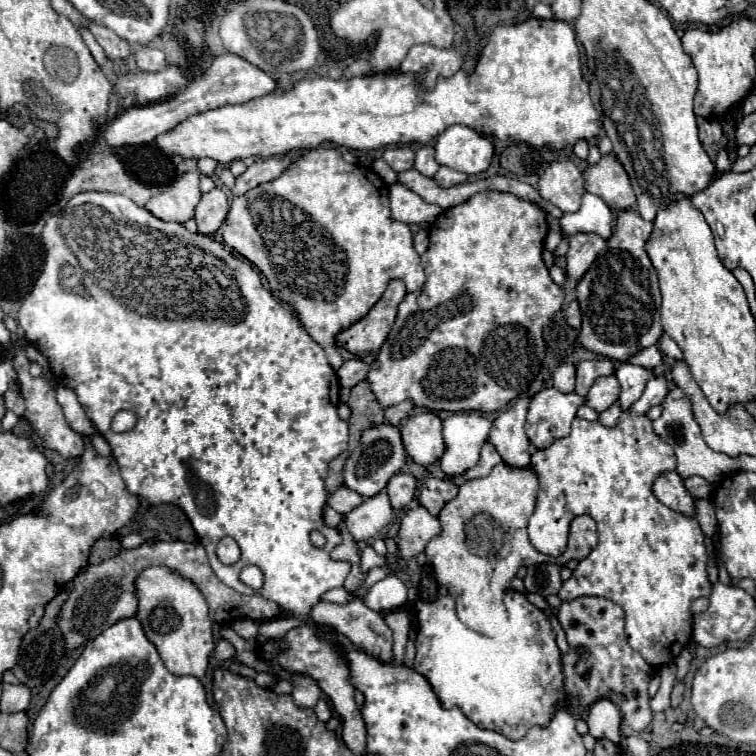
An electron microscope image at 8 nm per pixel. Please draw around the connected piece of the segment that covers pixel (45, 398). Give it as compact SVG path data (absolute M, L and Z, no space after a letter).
M17 340L17 342L15 342L15 358L11 358L11 360L13 360L13 364L15 364L15 368L17 368L17 374L19 374L19 390L21 390L21 396L25 398L25 406L27 406L25 418L27 418L27 420L31 422L31 426L33 426L33 432L35 432L33 440L35 440L35 444L37 444L37 446L51 448L51 450L57 450L57 452L59 452L61 456L65 456L65 458L81 456L81 454L83 454L83 446L85 446L85 444L83 444L83 436L81 436L79 432L75 432L75 430L67 424L67 420L65 420L65 416L63 416L63 410L61 410L59 402L55 400L55 386L51 386L43 376L39 376L39 378L29 376L29 360L27 360L25 354L23 354L21 342L23 342L23 340Z

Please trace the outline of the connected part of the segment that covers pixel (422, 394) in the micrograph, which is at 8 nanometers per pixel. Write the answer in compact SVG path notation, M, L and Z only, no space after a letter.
M477 192L467 202L439 214L429 228L429 248L421 256L427 280L419 292L407 294L399 304L393 330L367 376L383 408L413 398L425 408L497 412L527 392L545 356L543 326L563 304L563 290L549 278L541 258L547 232L545 214L509 192Z

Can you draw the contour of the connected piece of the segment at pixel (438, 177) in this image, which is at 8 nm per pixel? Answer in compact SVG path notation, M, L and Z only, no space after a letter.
M441 166L439 172L435 174L435 182L443 188L449 188L449 186L455 186L455 184L463 184L467 182L469 174L465 172L459 172L459 170L453 170L453 168L447 168L447 166Z

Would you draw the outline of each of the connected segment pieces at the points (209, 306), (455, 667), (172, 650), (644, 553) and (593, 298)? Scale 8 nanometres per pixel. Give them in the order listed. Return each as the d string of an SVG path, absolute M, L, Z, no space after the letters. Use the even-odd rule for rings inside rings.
M117 192L75 194L59 214L47 220L47 224L43 226L41 238L43 238L45 252L47 252L45 266L33 290L29 292L29 296L25 296L17 322L23 328L27 340L33 342L45 358L49 358L57 384L63 384L77 394L79 402L85 406L85 412L95 424L97 432L103 438L107 438L111 446L111 456L119 464L127 490L135 496L147 498L151 504L173 502L181 506L185 514L189 516L199 542L207 550L213 572L219 576L223 584L227 584L229 588L245 596L257 594L253 588L245 586L239 580L239 572L243 570L243 566L255 564L257 568L261 568L265 576L265 584L259 594L267 600L277 602L279 608L283 608L285 612L291 612L299 620L313 624L309 620L313 606L321 600L325 592L329 592L331 588L343 586L351 570L351 562L331 560L331 550L341 544L341 534L337 528L331 528L323 522L323 510L327 502L327 492L325 492L323 482L327 476L327 466L333 458L337 458L341 452L347 450L347 422L343 422L337 416L339 380L337 380L335 370L329 366L327 356L323 354L323 348L317 342L313 342L313 338L301 324L299 316L291 308L285 310L283 304L271 294L271 290L267 290L261 284L259 270L247 258L235 256L213 236L199 234L199 232L191 234L183 224L155 218L147 208L135 204L123 194L117 194ZM119 410L131 410L137 416L137 424L133 430L121 432L121 434L111 430L111 420ZM313 530L319 530L325 534L327 544L323 548L315 548L311 544L309 534ZM225 536L231 536L241 548L241 560L233 566L221 564L215 556L217 542Z
M507 590L505 606L509 612L505 632L501 636L487 638L459 622L455 614L455 600L451 596L441 596L435 602L417 602L417 656L413 668L429 680L433 692L445 708L459 706L477 726L499 732L511 740L521 740L529 728L547 726L547 722L559 710L559 704L565 698L565 676L561 652L555 644L555 630L545 612L515 590Z
M159 566L143 570L143 574L139 574L135 580L135 586L139 596L137 618L143 622L147 638L155 642L167 670L171 670L175 676L205 676L215 644L207 604L197 586L193 582L187 582L187 578L179 578L179 574L171 574L171 570L163 570Z
M651 378L643 396L625 412L621 412L619 422L613 428L601 422L589 422L585 418L575 418L571 434L557 438L551 446L539 448L531 454L531 468L539 478L539 494L533 514L529 516L529 540L535 550L559 556L567 546L567 532L573 518L589 514L597 522L599 544L591 550L587 558L579 562L573 570L571 584L563 584L559 590L561 600L575 600L581 596L601 596L613 600L625 610L625 632L629 646L639 652L653 668L671 664L673 658L691 640L691 604L701 596L711 594L711 584L707 582L705 570L705 536L697 522L691 522L679 512L669 510L653 494L653 482L663 474L677 468L675 450L663 442L653 432L653 422L647 412L657 406L667 396L665 378Z
M625 210L617 218L613 236L607 240L605 250L597 256L593 266L577 284L577 300L583 312L583 326L579 342L583 348L625 362L639 350L659 342L663 328L659 320L661 294L657 272L645 252L647 236L653 232L653 222L643 220L633 210Z

